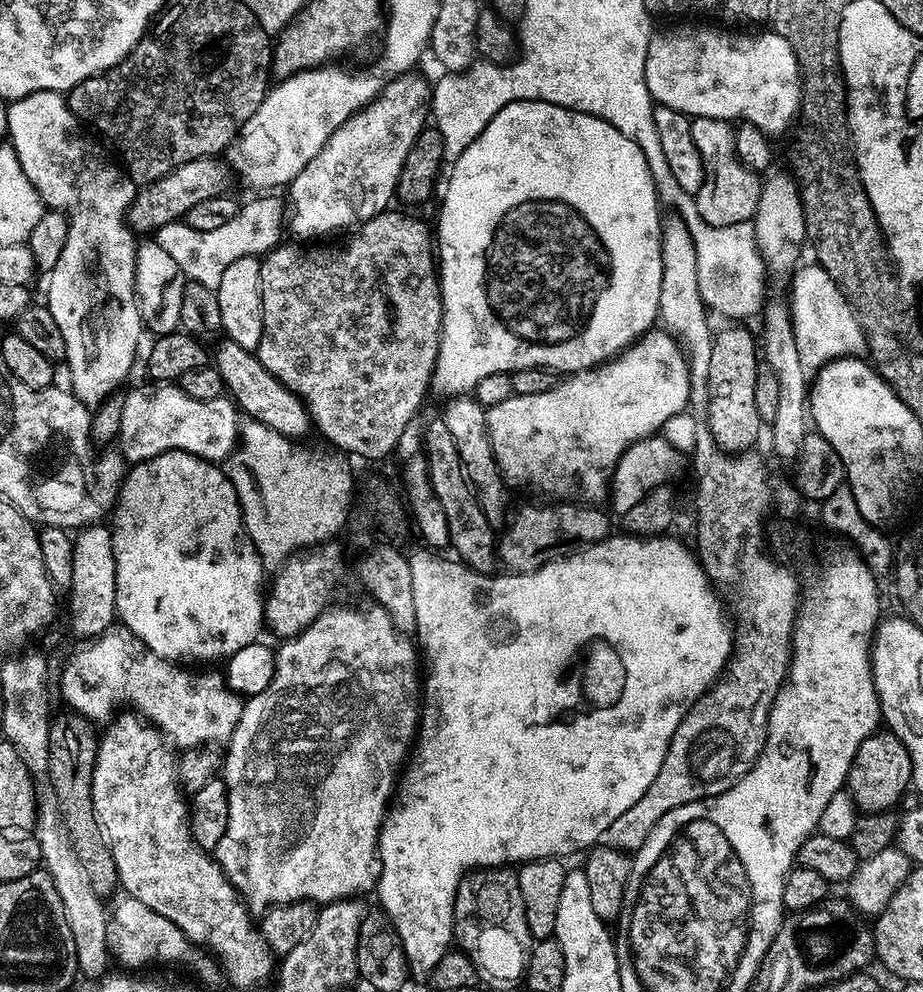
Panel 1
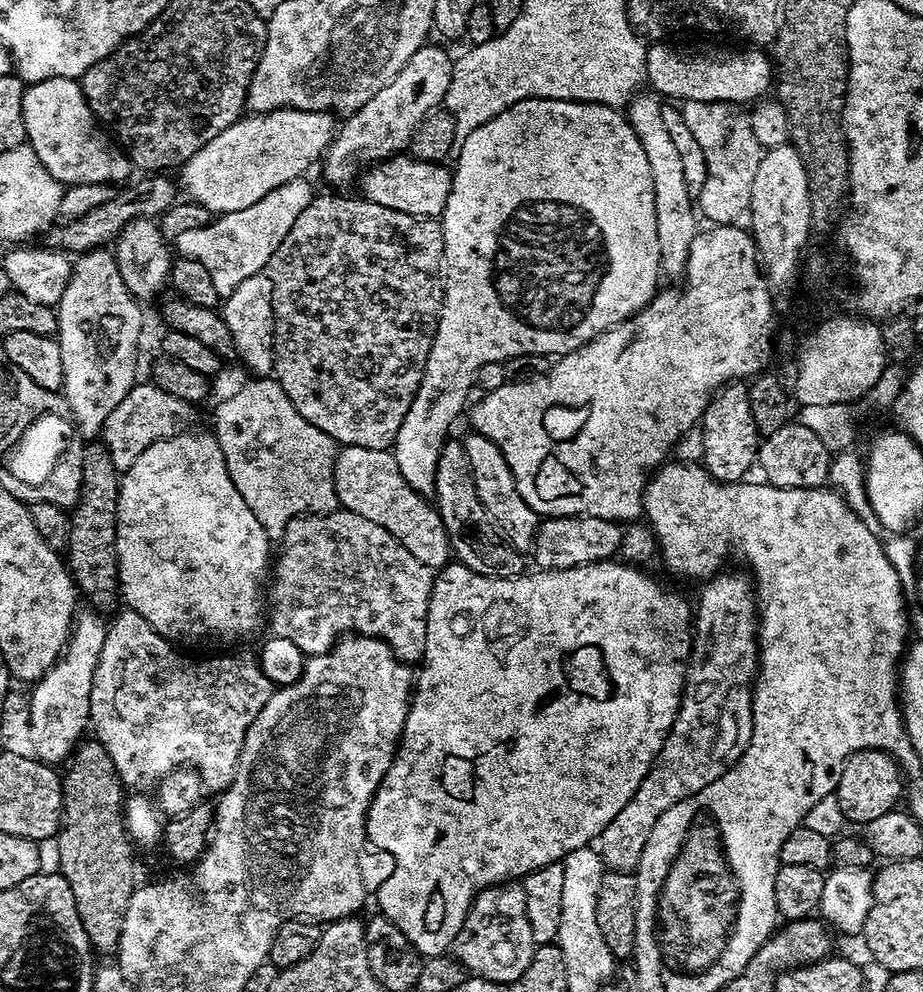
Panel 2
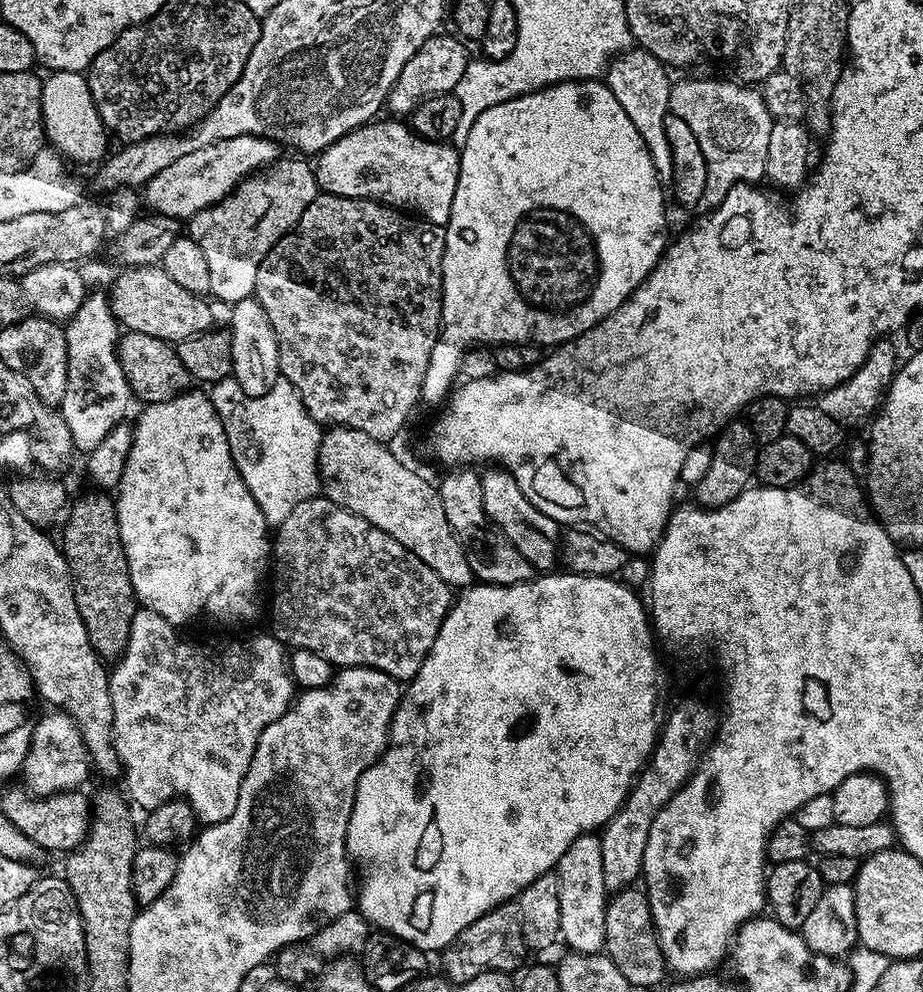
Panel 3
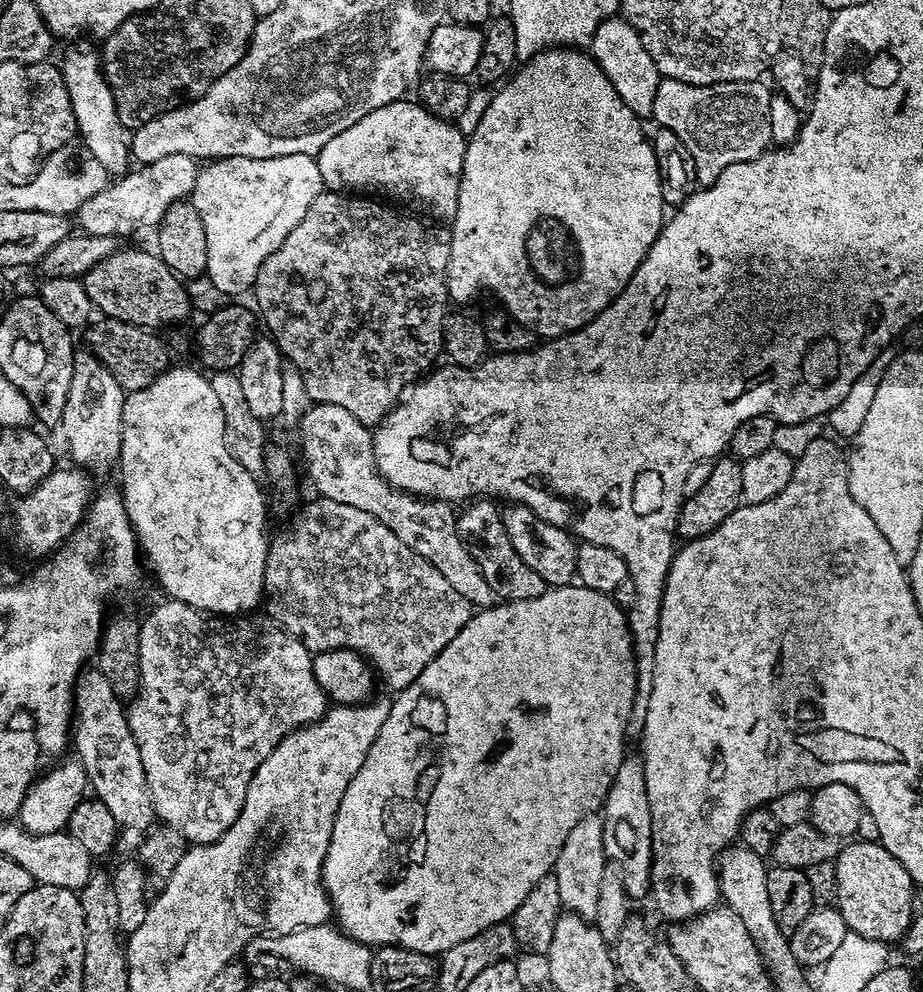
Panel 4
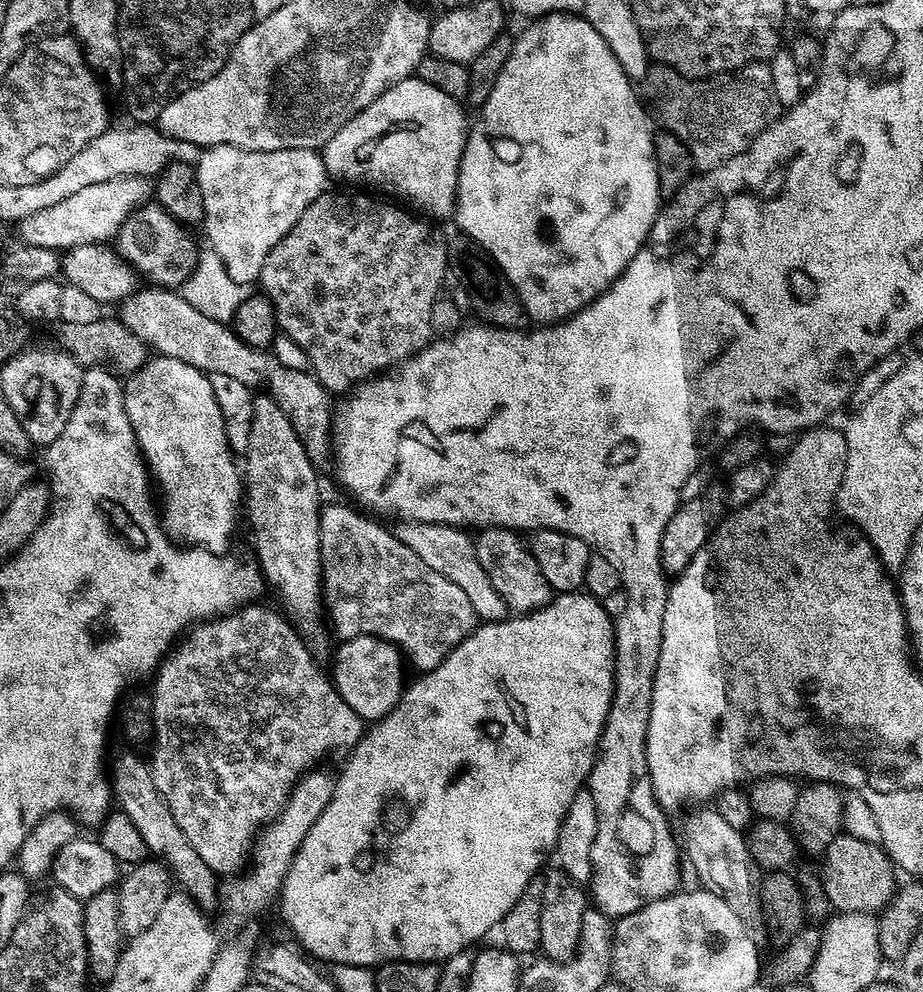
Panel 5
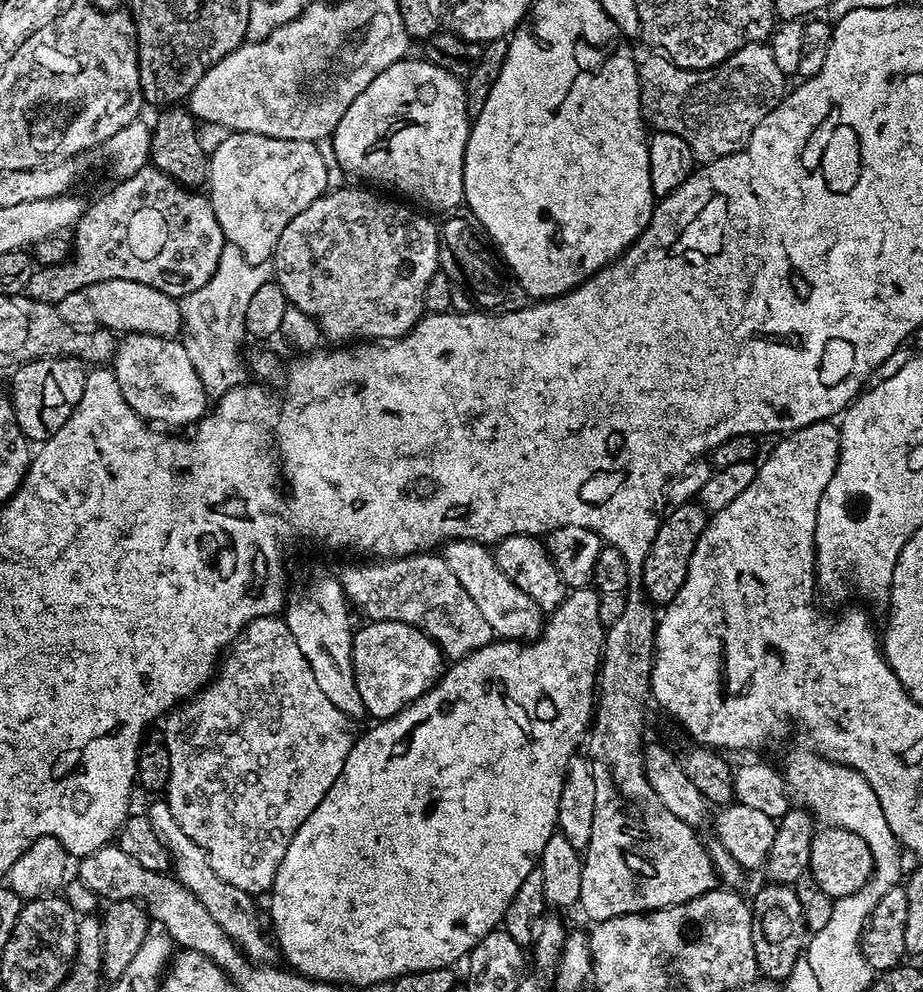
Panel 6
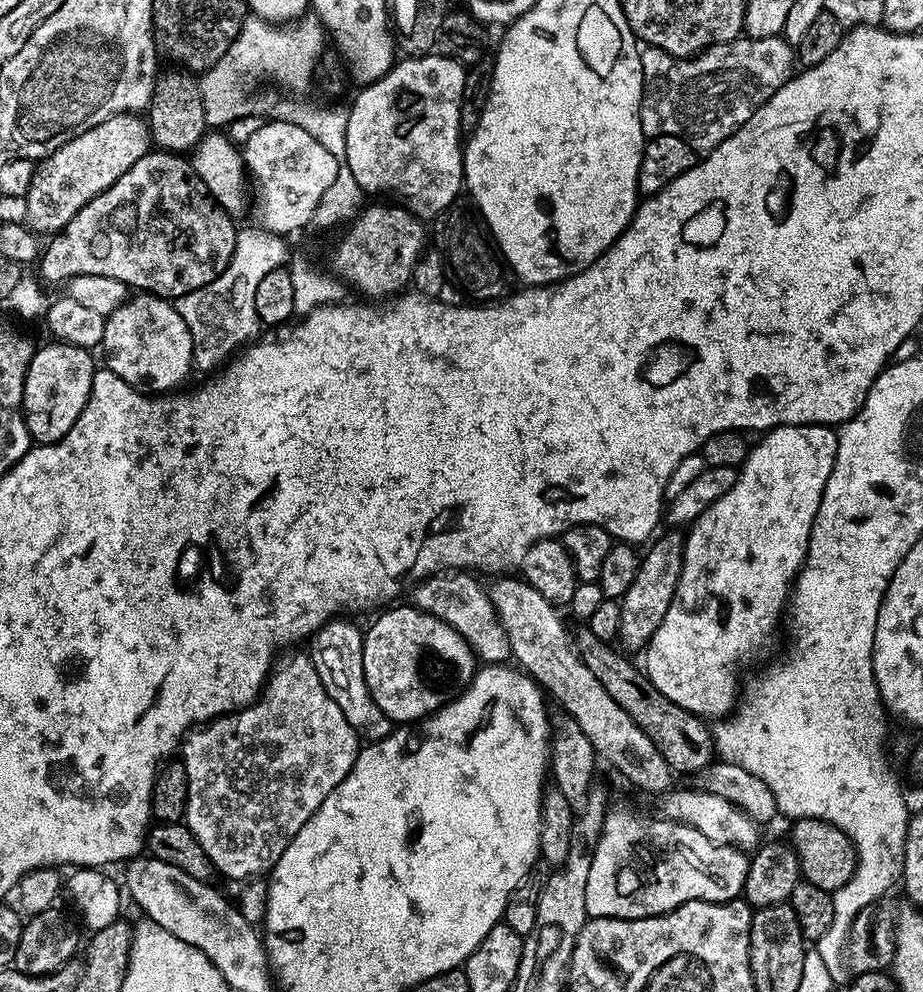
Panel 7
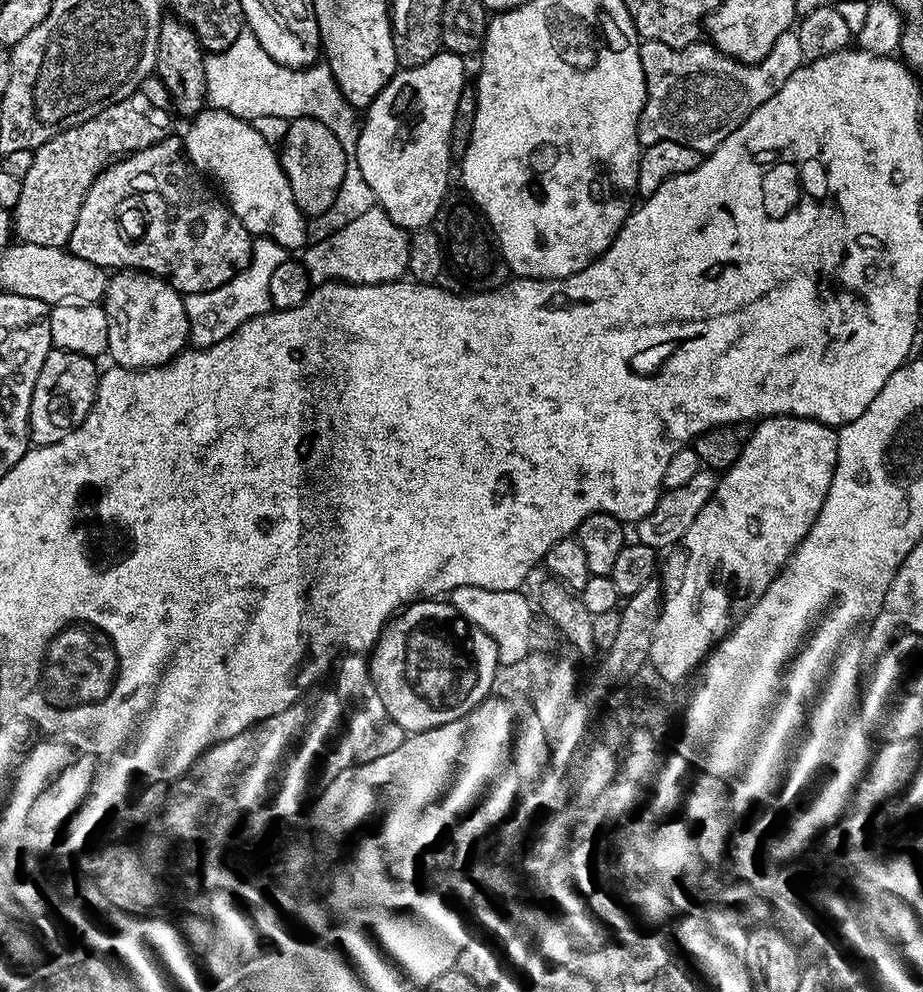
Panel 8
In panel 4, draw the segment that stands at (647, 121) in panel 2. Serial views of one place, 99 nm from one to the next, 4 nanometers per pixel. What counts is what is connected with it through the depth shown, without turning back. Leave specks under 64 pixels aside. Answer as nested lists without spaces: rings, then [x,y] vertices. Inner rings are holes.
[[[619,15],[603,20],[590,41],[590,55],[610,78],[614,90],[618,90],[618,96],[626,102],[626,106],[630,106],[632,113],[641,118],[651,117],[654,96],[658,94],[662,77],[658,66],[654,66],[654,58],[650,58],[646,46],[642,46],[642,38],[632,23]]]

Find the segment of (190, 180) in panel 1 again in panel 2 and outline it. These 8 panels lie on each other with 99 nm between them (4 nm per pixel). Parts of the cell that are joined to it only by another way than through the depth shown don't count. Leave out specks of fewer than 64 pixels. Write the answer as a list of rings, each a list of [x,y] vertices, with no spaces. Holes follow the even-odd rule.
[[[148,174],[145,180],[137,182],[133,188],[128,188],[125,192],[117,191],[102,206],[94,206],[88,212],[83,212],[76,220],[57,223],[47,229],[47,247],[59,250],[65,254],[83,254],[96,249],[107,242],[115,241],[116,237],[129,227],[139,216],[152,216],[158,218],[172,204],[177,203],[178,188],[175,183],[167,180],[164,174]]]

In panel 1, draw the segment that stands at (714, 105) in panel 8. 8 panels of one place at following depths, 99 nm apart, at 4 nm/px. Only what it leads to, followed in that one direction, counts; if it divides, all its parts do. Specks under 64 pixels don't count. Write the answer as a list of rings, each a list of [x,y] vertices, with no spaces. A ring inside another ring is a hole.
[[[695,118],[692,120],[692,133],[704,167],[702,190],[698,190],[694,198],[698,214],[710,226],[734,226],[752,220],[758,210],[762,180],[740,161],[733,125],[718,118]]]

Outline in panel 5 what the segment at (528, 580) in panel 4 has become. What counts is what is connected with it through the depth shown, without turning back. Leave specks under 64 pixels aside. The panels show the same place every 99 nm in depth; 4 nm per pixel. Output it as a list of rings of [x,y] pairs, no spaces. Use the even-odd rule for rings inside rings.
[[[482,528],[474,543],[478,562],[482,562],[482,570],[486,570],[490,586],[498,590],[502,602],[513,613],[537,612],[554,598],[550,582],[546,582],[542,570],[538,570],[538,562],[534,562],[534,554],[530,554],[525,537],[519,531],[510,528]]]

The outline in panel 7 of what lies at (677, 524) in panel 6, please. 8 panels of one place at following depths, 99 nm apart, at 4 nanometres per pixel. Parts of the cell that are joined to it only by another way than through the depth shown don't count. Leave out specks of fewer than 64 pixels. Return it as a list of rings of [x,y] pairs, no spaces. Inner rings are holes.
[[[680,530],[668,531],[672,532],[661,531],[647,545],[648,553],[645,551],[640,557],[638,575],[634,577],[634,583],[630,586],[630,590],[626,590],[626,594],[619,599],[622,610],[622,626],[618,640],[619,643],[625,644],[623,647],[629,653],[636,651],[639,653],[648,647],[648,643],[652,641],[652,635],[656,633],[658,626],[662,626],[662,618],[666,618],[666,610],[670,610],[670,602],[674,602],[676,597],[684,565],[686,536]]]

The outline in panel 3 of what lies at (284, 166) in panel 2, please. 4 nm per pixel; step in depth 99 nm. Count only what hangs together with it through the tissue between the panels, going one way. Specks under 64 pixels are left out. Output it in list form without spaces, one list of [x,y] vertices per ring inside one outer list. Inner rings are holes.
[[[239,136],[202,146],[190,154],[182,154],[178,162],[170,162],[153,180],[142,188],[142,200],[149,204],[152,212],[163,216],[173,216],[181,222],[187,221],[194,214],[206,210],[229,196],[235,188],[249,176],[277,163],[278,145],[264,136]]]

